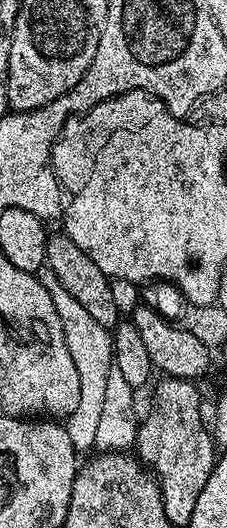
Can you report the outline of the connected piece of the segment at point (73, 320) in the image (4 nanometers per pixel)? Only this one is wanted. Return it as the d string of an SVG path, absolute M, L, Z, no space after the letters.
M46 266L38 273L41 286L49 290L49 298L53 298L53 306L57 306L57 318L61 318L61 326L65 334L65 346L69 346L69 355L73 358L73 366L77 366L77 379L81 384L81 394L77 401L77 410L73 410L65 418L65 427L69 434L69 442L73 442L76 453L83 454L86 448L96 447L97 426L101 419L101 409L105 399L105 385L109 379L109 370L113 366L111 351L112 333L101 326L58 282L53 270Z

